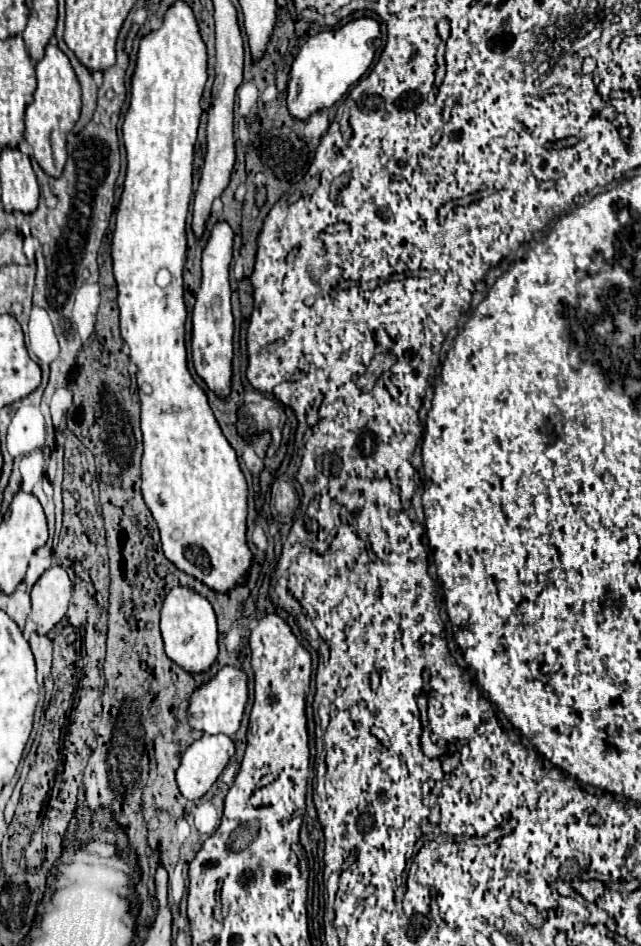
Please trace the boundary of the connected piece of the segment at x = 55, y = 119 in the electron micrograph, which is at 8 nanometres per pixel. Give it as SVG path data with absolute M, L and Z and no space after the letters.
M48 44L44 58L36 62L36 80L38 86L34 90L34 98L24 112L24 140L32 146L34 158L46 170L46 174L60 176L66 164L66 134L80 116L80 82L68 56L56 44Z

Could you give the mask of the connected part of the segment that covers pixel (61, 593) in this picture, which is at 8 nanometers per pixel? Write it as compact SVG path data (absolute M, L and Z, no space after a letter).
M48 568L32 586L32 618L38 634L48 634L66 614L72 596L72 582L64 568Z

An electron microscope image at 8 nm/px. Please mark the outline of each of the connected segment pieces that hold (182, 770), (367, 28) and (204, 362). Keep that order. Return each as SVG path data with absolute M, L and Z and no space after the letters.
M202 734L202 738L186 748L176 770L176 784L180 794L188 800L202 798L222 774L232 754L234 742L230 736Z
M358 18L344 24L340 30L324 30L306 40L292 62L286 106L292 118L306 120L314 112L334 106L368 70L374 60L374 38L380 38L380 26L372 18Z
M218 222L210 230L210 238L202 250L202 284L196 294L196 306L192 312L192 360L196 372L204 378L210 390L218 396L230 394L232 378L232 308L230 308L230 282L228 268L232 260L234 232L228 222Z

